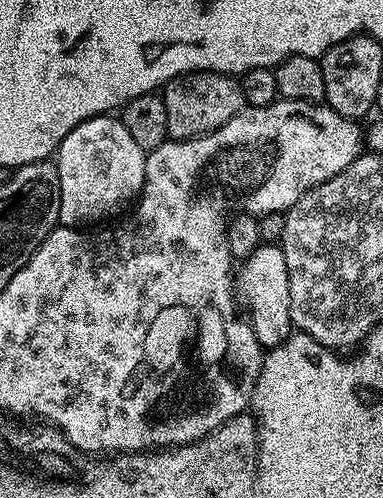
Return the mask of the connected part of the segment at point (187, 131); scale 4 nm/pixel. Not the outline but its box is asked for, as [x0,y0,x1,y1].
[160,72,246,140]

